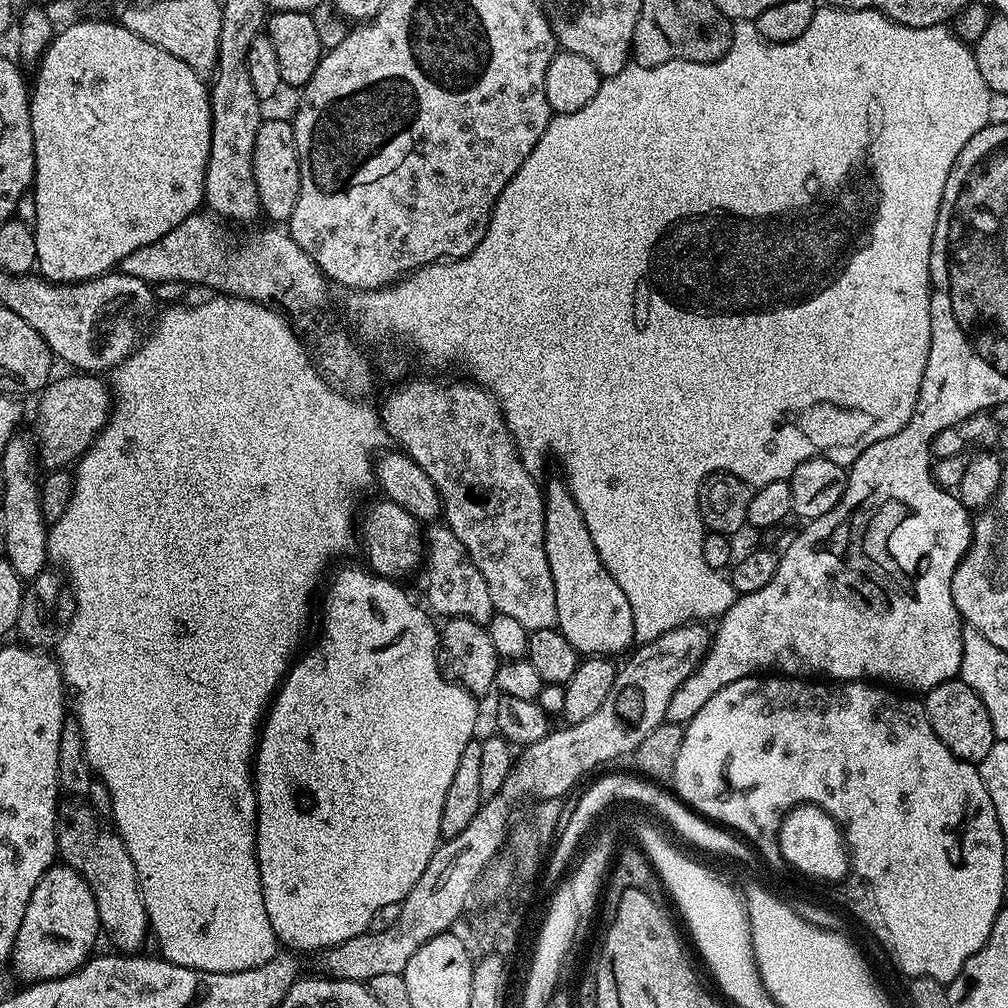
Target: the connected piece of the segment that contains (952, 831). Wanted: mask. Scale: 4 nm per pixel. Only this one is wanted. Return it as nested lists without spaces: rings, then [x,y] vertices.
[[[768,674],[763,678],[759,675],[738,678],[738,682],[730,682],[730,686],[722,686],[722,690],[718,690],[718,694],[714,694],[714,698],[710,698],[710,702],[706,702],[706,706],[702,706],[702,710],[698,710],[698,714],[694,714],[692,721],[689,724],[684,725],[682,746],[678,749],[678,762],[674,762],[674,774],[672,775],[671,783],[673,785],[676,784],[674,792],[677,797],[693,800],[699,808],[705,808],[707,812],[716,811],[725,814],[734,814],[734,818],[738,822],[739,828],[742,828],[744,832],[747,832],[748,837],[755,838],[764,848],[771,848],[773,851],[776,850],[776,848],[772,845],[772,828],[776,828],[776,816],[780,816],[780,812],[784,812],[784,808],[788,808],[788,804],[792,804],[792,800],[820,800],[820,804],[824,804],[824,808],[832,808],[832,817],[842,818],[842,816],[848,816],[846,839],[850,857],[852,900],[857,904],[858,910],[866,910],[866,918],[874,918],[874,926],[878,927],[880,936],[886,938],[888,952],[893,952],[897,962],[900,963],[905,970],[911,970],[915,976],[934,978],[945,986],[951,984],[955,976],[962,970],[962,966],[966,966],[966,962],[969,958],[974,954],[978,954],[978,950],[982,950],[986,938],[990,938],[990,930],[994,926],[994,918],[998,915],[1000,909],[1005,907],[1004,852],[1006,852],[1006,845],[1002,842],[1002,830],[998,826],[998,814],[994,814],[994,802],[990,802],[990,794],[982,782],[980,769],[977,765],[968,764],[966,761],[957,758],[954,754],[950,754],[950,750],[946,750],[946,746],[942,746],[938,734],[934,734],[934,730],[930,726],[928,716],[924,712],[923,703],[921,703],[919,699],[913,698],[911,695],[901,694],[899,691],[889,690],[887,687],[877,686],[872,682],[813,682],[808,678],[793,678],[787,674]]]

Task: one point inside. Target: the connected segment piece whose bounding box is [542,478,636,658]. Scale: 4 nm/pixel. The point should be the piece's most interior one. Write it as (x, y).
(593, 615)

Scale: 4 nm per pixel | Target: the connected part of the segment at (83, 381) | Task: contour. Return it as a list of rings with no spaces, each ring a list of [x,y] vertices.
[[[68,374],[61,380],[53,379],[44,385],[39,393],[40,405],[36,408],[36,432],[34,440],[38,445],[38,464],[44,470],[64,470],[75,465],[83,456],[86,449],[96,440],[105,424],[108,422],[112,411],[112,393],[109,385],[104,384],[99,375],[96,374]]]

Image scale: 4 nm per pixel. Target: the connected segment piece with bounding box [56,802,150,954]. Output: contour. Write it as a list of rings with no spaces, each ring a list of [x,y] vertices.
[[[61,803],[56,814],[56,851],[59,859],[90,886],[98,906],[100,927],[103,935],[112,939],[116,947],[113,949],[124,954],[139,953],[144,939],[150,936],[148,915],[140,897],[134,862],[120,835],[101,820],[87,803]]]

